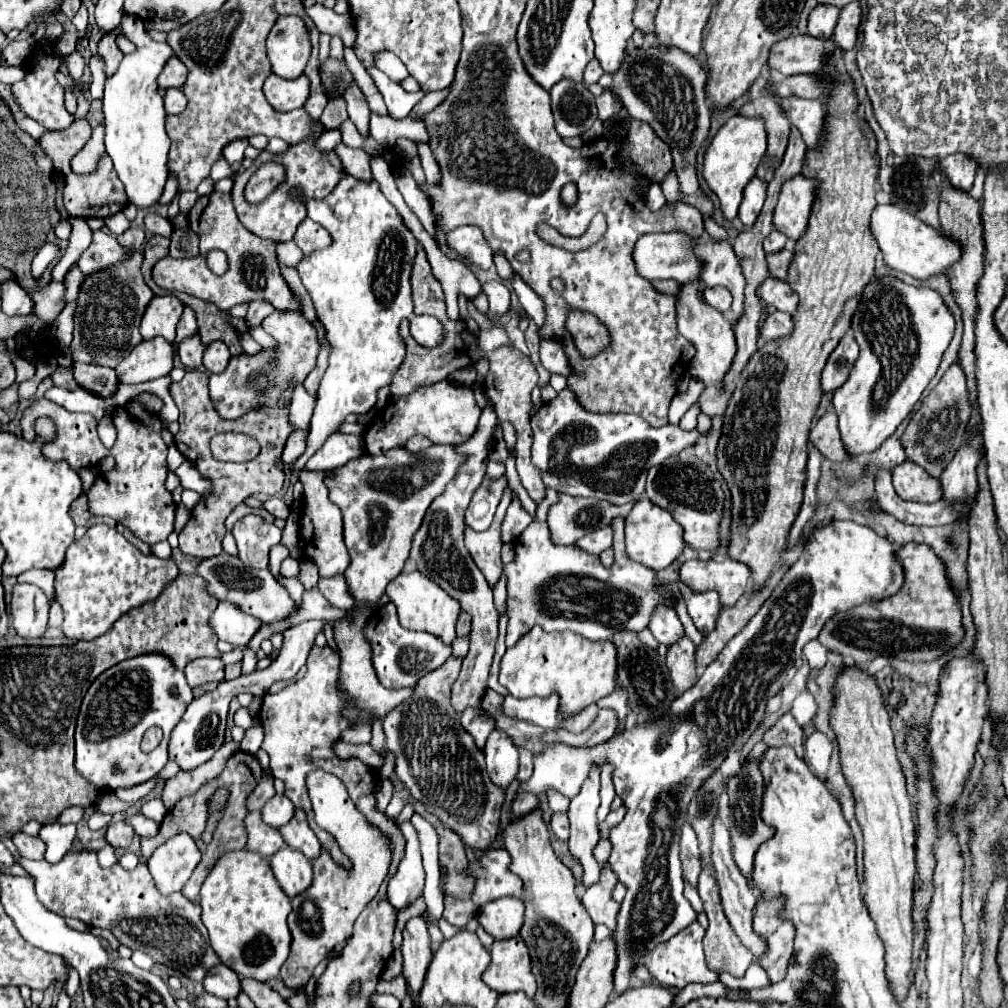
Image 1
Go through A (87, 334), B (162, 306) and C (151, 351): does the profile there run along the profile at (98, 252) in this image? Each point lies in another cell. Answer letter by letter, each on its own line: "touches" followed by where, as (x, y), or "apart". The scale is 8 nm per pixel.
A: touches (117, 263)
B: apart
C: apart

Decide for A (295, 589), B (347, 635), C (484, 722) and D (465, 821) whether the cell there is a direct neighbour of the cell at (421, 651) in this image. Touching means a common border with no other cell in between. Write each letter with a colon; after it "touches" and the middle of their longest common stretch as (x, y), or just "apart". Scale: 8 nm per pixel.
A: apart
B: touches (372, 660)
C: apart
D: touches (432, 670)

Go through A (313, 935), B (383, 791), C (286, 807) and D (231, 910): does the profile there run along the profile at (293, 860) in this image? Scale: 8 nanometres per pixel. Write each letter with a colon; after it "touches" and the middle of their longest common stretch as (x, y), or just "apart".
A: touches (309, 885)
B: apart
C: apart
D: touches (277, 880)

